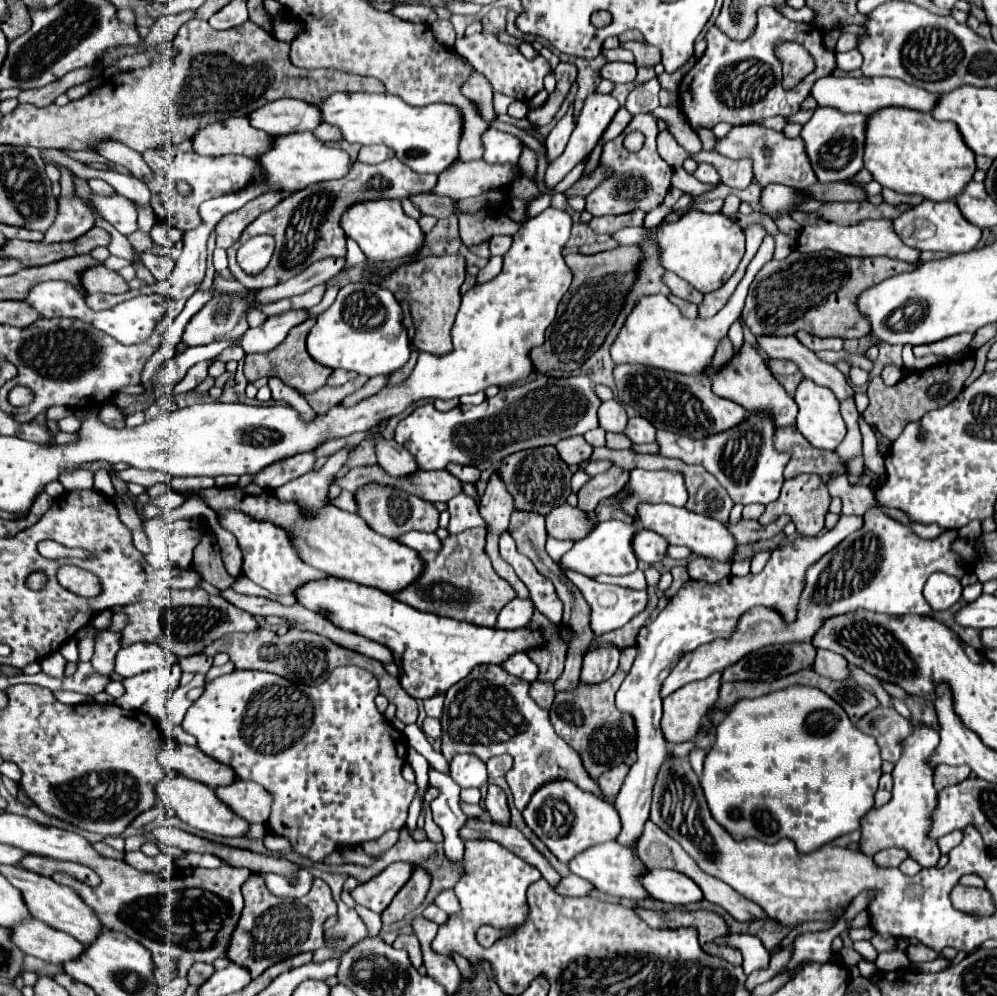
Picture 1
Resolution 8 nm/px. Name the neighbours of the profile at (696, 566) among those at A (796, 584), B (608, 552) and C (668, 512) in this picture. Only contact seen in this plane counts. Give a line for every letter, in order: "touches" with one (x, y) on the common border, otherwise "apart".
A: touches (709, 581)
B: apart
C: touches (711, 559)

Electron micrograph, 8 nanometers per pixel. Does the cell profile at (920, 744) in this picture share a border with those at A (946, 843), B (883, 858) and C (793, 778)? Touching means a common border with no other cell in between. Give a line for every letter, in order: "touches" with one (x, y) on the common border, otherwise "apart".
A: touches (938, 846)
B: touches (893, 847)
C: touches (864, 816)

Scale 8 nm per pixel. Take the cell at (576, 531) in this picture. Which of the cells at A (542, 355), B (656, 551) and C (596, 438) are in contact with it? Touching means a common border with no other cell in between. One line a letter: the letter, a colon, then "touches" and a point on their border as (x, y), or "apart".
A: apart
B: apart
C: apart

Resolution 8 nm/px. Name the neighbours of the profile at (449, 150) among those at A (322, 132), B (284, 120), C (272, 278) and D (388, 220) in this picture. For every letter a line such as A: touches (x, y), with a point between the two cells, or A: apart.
A: touches (334, 126)
B: touches (320, 113)
C: touches (412, 168)
D: apart

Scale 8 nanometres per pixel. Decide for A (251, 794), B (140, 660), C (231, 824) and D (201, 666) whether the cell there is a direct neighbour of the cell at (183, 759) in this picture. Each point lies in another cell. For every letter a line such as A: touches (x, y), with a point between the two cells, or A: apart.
A: touches (226, 784)
B: apart
C: touches (194, 779)
D: apart

